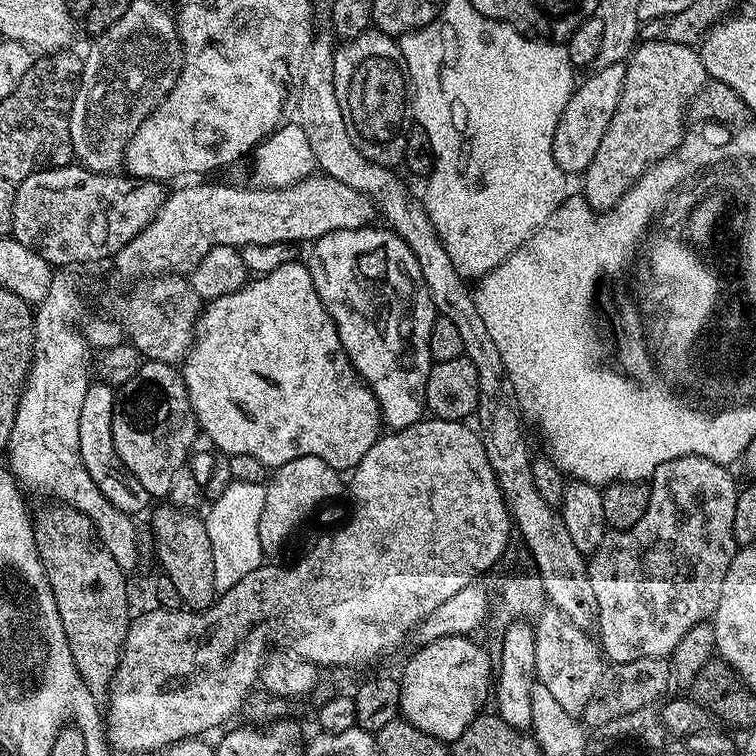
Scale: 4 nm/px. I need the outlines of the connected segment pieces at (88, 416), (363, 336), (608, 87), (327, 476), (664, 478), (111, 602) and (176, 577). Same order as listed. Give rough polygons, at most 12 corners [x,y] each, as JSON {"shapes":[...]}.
{"shapes":[[[89,383],[78,417],[86,474],[115,508],[137,514],[148,491],[114,450],[113,385]],[[334,230],[306,263],[399,430],[425,415],[438,313],[410,246]],[[623,63],[577,83],[554,130],[554,162],[582,174],[618,110]],[[322,458],[271,473],[258,521],[263,555],[346,484]],[[654,470],[646,514],[588,560],[612,664],[715,617],[738,483]],[[34,516],[78,674],[95,694],[120,669],[125,569],[91,518]],[[165,506],[152,516],[159,571],[184,605],[216,603],[205,521]]]}

